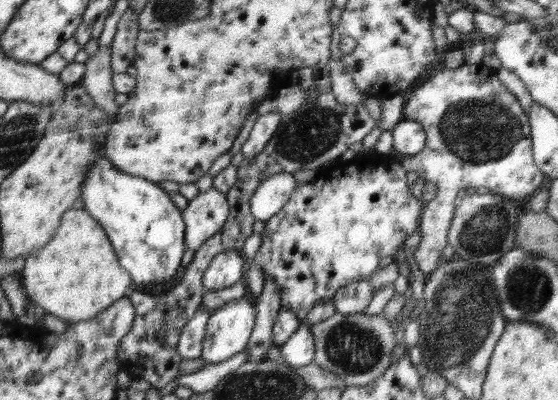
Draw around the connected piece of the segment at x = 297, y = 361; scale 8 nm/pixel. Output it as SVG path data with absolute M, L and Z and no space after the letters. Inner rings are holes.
M301 324L289 339L280 345L281 357L292 367L303 367L314 361L317 345L311 335L311 326Z

